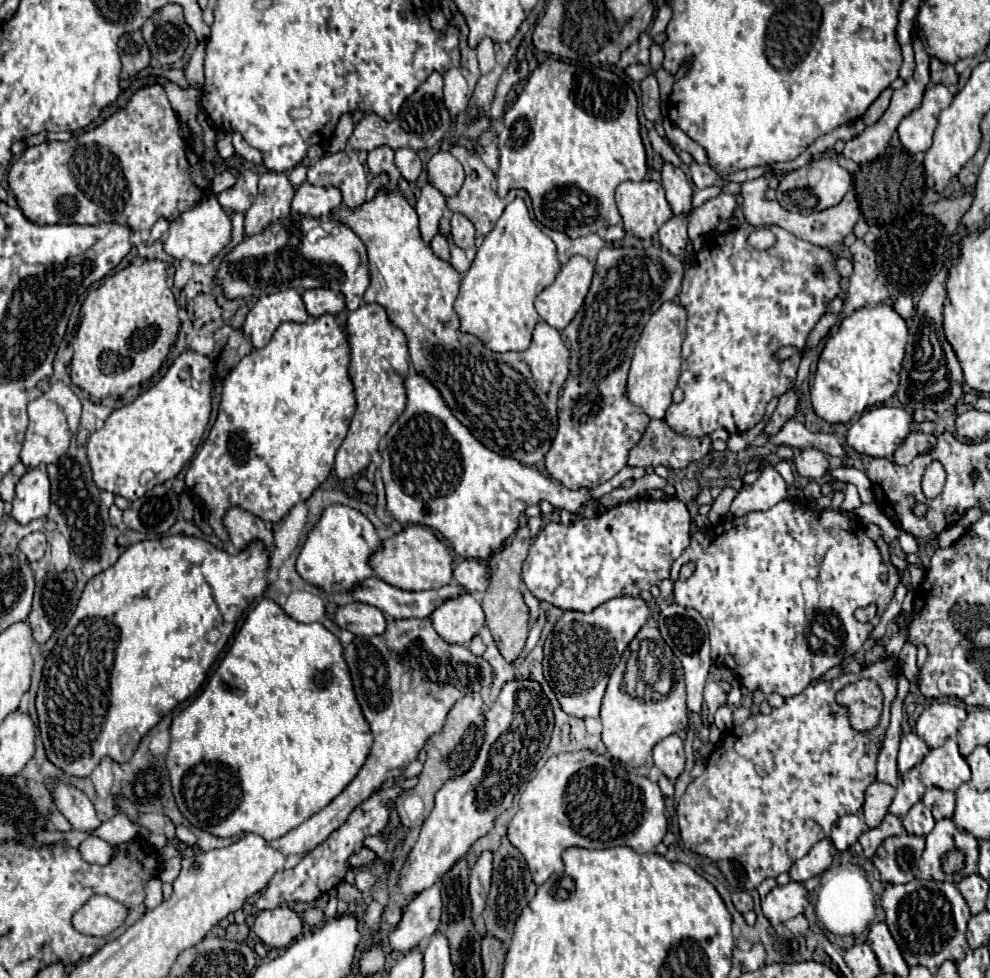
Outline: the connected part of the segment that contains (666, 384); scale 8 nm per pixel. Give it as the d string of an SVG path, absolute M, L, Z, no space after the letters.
M667 302L651 316L637 342L627 380L627 398L631 404L643 408L649 418L663 418L667 408L671 406L671 394L677 386L677 378L681 372L681 344L685 336L685 320L687 314L683 312L683 308L675 302Z

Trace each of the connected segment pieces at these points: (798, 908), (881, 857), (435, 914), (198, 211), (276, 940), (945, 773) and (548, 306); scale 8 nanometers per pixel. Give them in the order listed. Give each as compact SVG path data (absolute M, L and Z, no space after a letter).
M791 880L785 886L775 886L761 900L761 910L763 910L765 918L773 926L777 926L777 924L783 924L783 922L795 918L797 914L801 914L807 904L809 904L809 900L807 900L805 886Z
M899 834L887 838L875 852L873 864L881 874L881 882L907 884L917 878L917 862L925 848L923 836Z
M437 886L415 894L403 908L399 924L389 932L391 948L405 954L423 940L431 938L439 928L439 916L441 896Z
M215 194L205 196L191 212L183 212L179 218L175 218L163 238L163 250L177 258L177 260L189 260L195 264L207 264L211 262L231 240L231 220L229 214L219 208L219 202L215 200Z
M279 906L273 910L263 910L253 924L253 932L267 944L269 948L285 948L301 934L303 920L299 914L287 906Z
M957 738L947 740L941 748L933 748L919 766L925 786L935 786L955 792L971 778L965 758L959 754Z
M573 256L557 274L555 282L535 298L537 314L553 328L563 330L583 306L593 278L593 264L583 256Z

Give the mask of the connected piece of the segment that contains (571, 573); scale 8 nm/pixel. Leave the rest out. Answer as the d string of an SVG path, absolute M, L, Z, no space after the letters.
M637 498L627 504L619 504L595 518L583 518L571 526L551 522L539 532L539 536L529 548L529 556L523 562L523 582L537 600L551 602L561 610L591 612L593 608L611 598L637 596L641 590L649 590L649 586L669 578L671 564L689 546L689 528L689 510L679 498Z

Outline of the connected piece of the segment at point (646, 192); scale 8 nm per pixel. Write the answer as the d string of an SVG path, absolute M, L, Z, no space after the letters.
M623 182L617 188L617 206L627 234L641 240L655 238L659 228L673 216L659 182Z

